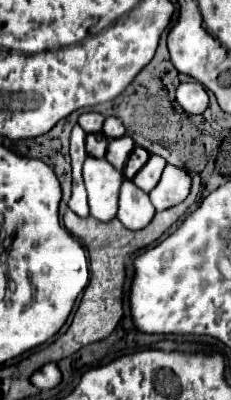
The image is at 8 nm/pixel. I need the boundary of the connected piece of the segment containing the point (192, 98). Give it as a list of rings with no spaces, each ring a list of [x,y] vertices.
[[[181,83],[177,87],[177,103],[191,115],[199,115],[209,105],[209,95],[201,83]]]

